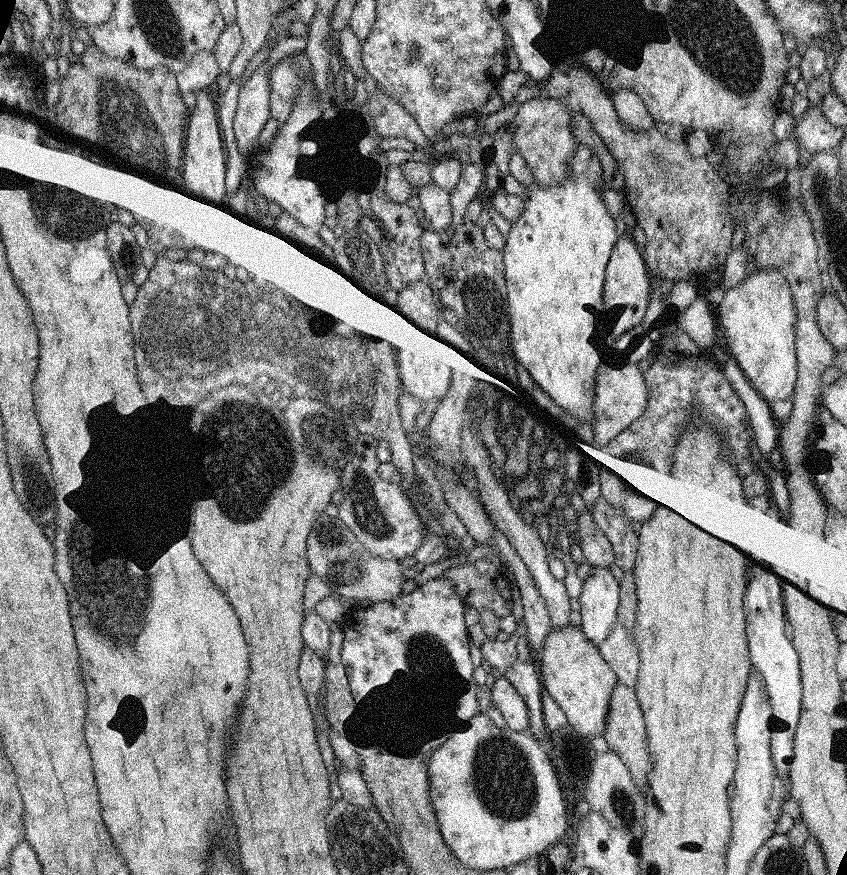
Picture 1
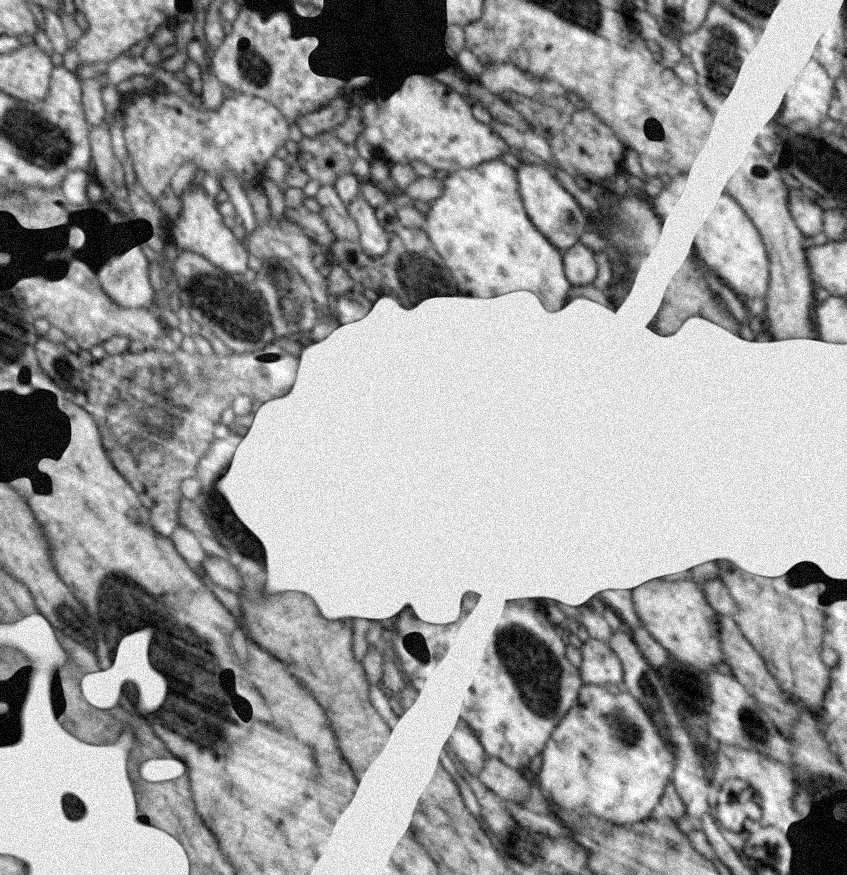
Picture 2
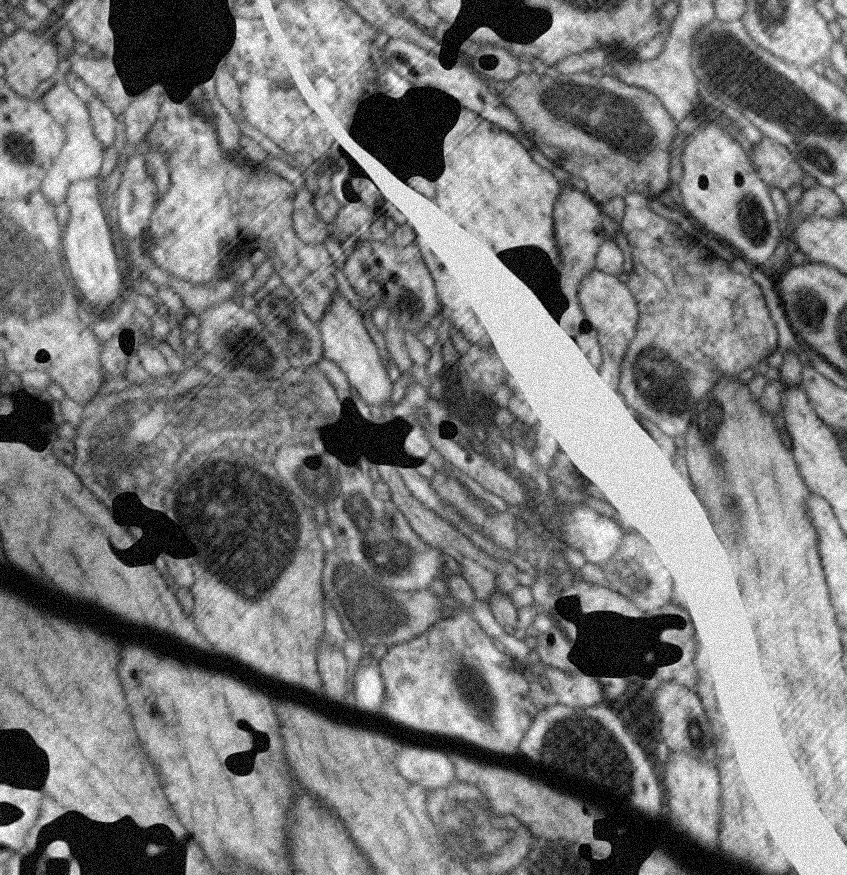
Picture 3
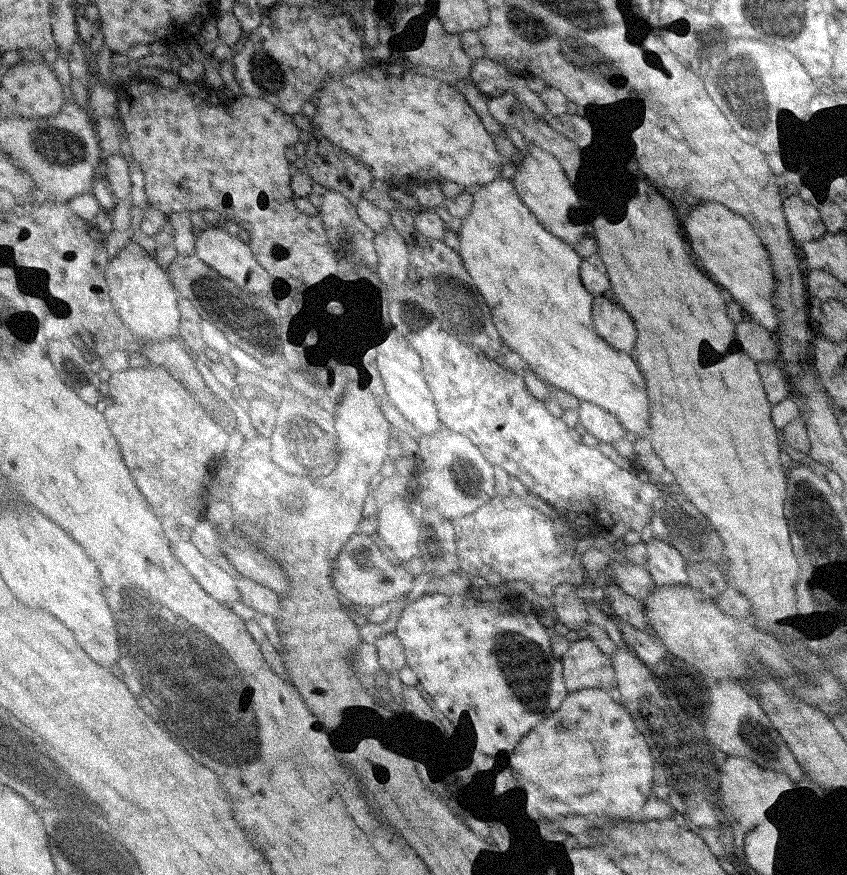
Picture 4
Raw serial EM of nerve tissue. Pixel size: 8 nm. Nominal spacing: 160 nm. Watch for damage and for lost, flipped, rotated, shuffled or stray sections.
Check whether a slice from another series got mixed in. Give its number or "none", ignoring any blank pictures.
none

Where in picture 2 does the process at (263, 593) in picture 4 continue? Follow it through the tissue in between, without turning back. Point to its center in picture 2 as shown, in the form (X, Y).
(223, 575)

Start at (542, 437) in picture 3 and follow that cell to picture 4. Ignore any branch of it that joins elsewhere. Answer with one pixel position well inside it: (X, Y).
(615, 326)

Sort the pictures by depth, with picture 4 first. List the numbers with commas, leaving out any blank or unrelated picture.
4, 2, 1, 3

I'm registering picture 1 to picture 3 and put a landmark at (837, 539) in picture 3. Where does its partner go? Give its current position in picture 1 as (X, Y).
(758, 685)

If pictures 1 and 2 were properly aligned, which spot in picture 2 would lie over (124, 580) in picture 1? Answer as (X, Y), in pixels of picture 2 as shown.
(172, 653)

